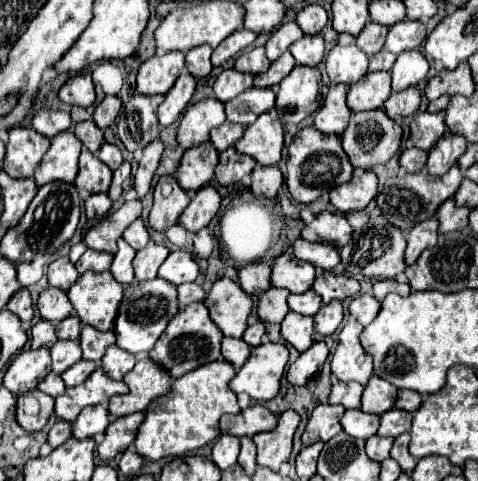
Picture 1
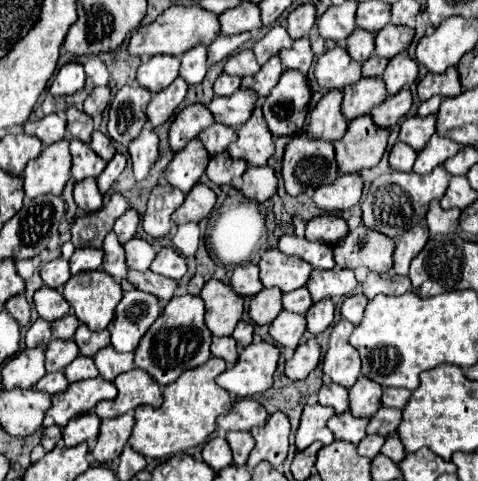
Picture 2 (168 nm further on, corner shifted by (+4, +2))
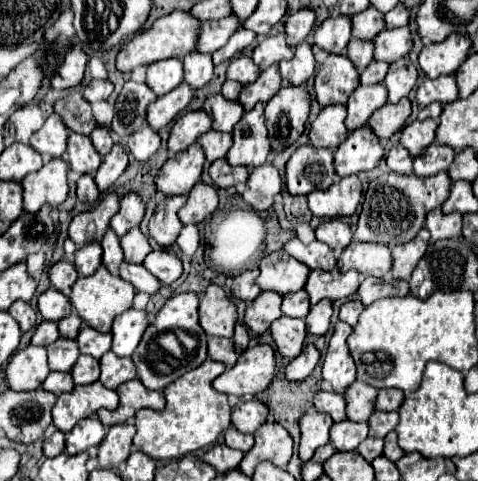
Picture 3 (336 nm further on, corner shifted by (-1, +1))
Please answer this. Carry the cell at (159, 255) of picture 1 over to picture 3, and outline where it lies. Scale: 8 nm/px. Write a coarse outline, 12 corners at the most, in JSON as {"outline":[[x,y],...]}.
{"outline":[[138,227],[122,239],[124,259],[142,263],[152,251]]}

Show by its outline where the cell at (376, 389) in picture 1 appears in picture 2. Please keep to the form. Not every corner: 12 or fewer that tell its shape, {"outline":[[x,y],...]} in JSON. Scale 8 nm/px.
{"outline":[[365,376],[349,390],[351,414],[371,418],[381,408],[381,386]]}

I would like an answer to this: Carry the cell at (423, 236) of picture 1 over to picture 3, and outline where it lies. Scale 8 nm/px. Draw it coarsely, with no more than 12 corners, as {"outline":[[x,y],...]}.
{"outline":[[430,233],[392,249],[392,277],[410,279],[428,247]]}

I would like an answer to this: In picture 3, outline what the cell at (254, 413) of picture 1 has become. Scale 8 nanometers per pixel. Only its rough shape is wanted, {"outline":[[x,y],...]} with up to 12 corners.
{"outline":[[256,397],[232,409],[232,425],[254,433],[268,415]]}

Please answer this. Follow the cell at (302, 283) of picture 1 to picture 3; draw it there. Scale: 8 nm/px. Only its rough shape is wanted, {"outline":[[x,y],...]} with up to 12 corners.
{"outline":[[286,251],[260,261],[258,285],[280,295],[300,291],[310,269]]}

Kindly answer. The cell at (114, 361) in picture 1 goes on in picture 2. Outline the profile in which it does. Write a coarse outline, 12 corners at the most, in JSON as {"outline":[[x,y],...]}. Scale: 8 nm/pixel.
{"outline":[[105,346],[95,354],[101,378],[113,382],[133,366],[133,354]]}

